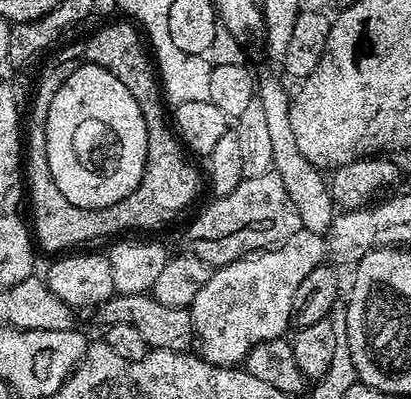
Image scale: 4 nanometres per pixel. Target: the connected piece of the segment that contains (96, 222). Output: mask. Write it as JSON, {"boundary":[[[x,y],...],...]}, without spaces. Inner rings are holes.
{"boundary":[[[109,21],[96,28],[98,31],[82,45],[80,58],[107,69],[107,73],[113,74],[126,89],[131,89],[131,97],[135,97],[135,105],[139,105],[139,113],[143,113],[143,121],[147,125],[147,157],[143,177],[134,191],[123,197],[123,201],[104,207],[102,211],[88,211],[79,205],[71,205],[71,201],[59,193],[59,185],[55,185],[51,169],[45,171],[47,159],[41,159],[41,147],[47,148],[47,137],[41,139],[41,123],[47,125],[47,112],[42,105],[38,107],[37,115],[29,111],[28,115],[33,118],[33,147],[27,143],[23,147],[23,183],[25,187],[33,183],[33,193],[27,197],[27,203],[33,206],[31,231],[40,250],[42,247],[45,251],[65,253],[70,249],[84,248],[81,247],[84,243],[93,243],[96,239],[113,241],[137,233],[133,232],[137,230],[157,231],[160,227],[167,226],[176,215],[183,214],[197,195],[197,171],[192,163],[194,160],[187,154],[167,118],[163,88],[150,48],[142,32],[132,22],[113,22],[117,21]],[[31,151],[33,159],[26,155]]]}

